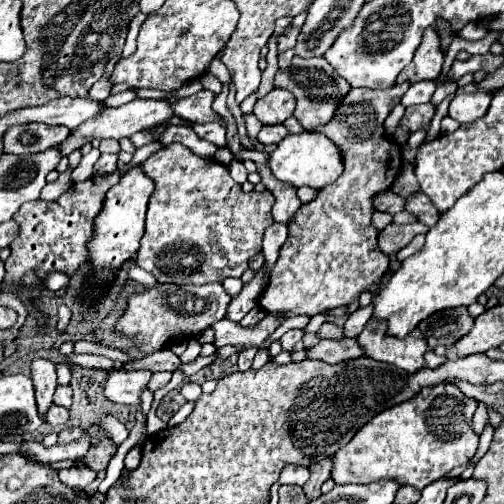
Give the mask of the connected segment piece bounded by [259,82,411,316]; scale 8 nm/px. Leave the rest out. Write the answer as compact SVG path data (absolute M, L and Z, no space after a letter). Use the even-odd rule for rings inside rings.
M403 82L387 90L351 88L347 98L339 106L335 120L331 120L327 128L317 128L319 132L335 140L335 144L339 144L345 150L345 170L339 176L339 180L335 180L335 184L321 190L313 202L303 204L297 210L293 224L289 224L289 238L281 248L279 260L271 272L269 286L263 290L259 300L265 312L283 312L287 316L299 316L299 314L315 316L317 312L331 310L359 298L359 294L369 290L387 272L389 258L379 250L377 230L371 226L371 214L373 214L371 200L377 192L391 188L395 174L399 172L399 166L401 166L401 148L395 140L383 138L385 134L383 120L399 104L399 100L403 98L409 86L411 86L409 82Z

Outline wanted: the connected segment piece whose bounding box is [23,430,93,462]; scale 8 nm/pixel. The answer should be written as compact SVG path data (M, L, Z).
M83 430L83 436L79 440L69 442L67 446L51 446L51 448L43 448L37 442L27 442L23 444L23 452L27 454L35 454L35 458L39 462L57 462L57 460L79 460L83 458L89 450L93 448L93 436L89 430Z

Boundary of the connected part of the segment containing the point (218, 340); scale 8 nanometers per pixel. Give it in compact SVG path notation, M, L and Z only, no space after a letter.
M267 314L259 324L255 326L249 326L249 328L243 328L239 322L233 322L233 320L223 320L219 324L215 324L215 346L221 348L221 346L235 346L237 352L243 352L243 350L249 350L249 348L259 348L263 342L269 340L269 336L281 326L281 322L285 320L287 316L271 316Z

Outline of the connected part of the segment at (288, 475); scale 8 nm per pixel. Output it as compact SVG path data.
M287 464L283 468L281 476L279 476L279 484L297 484L297 486L303 486L307 482L307 476L309 476L309 468Z

